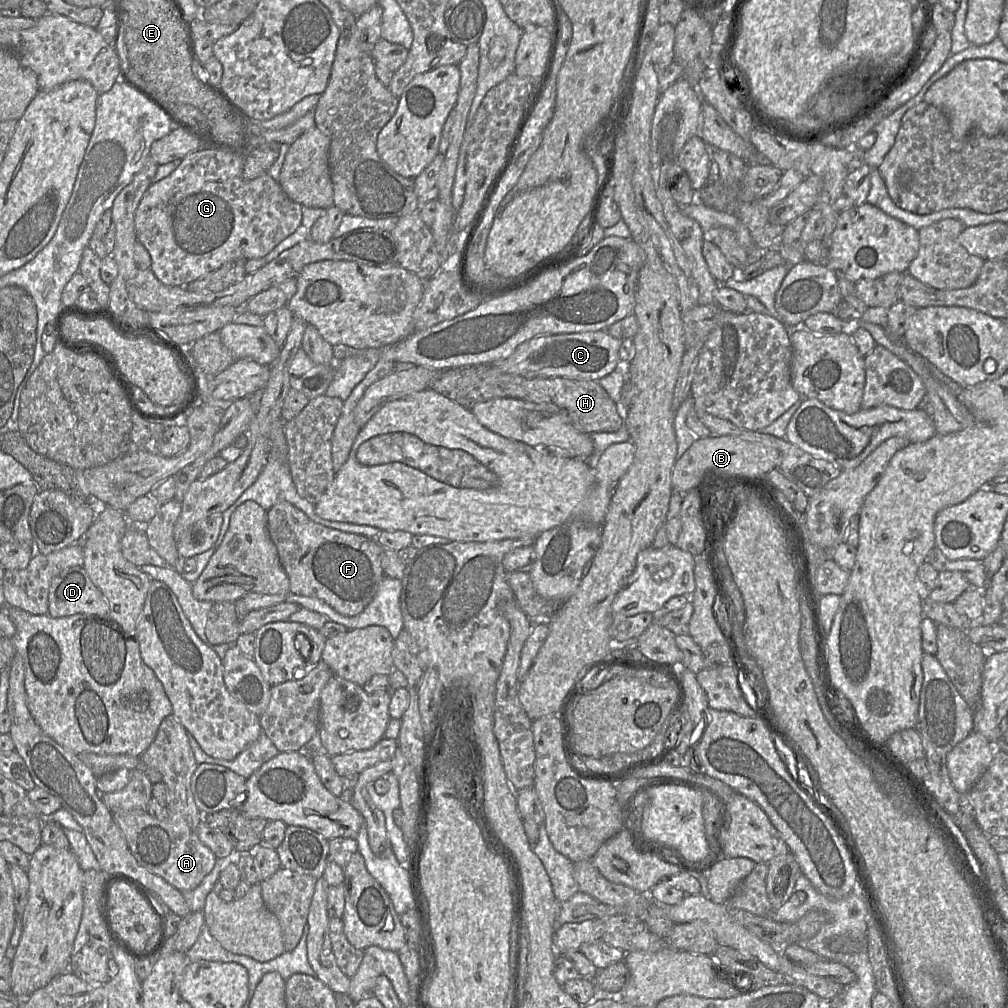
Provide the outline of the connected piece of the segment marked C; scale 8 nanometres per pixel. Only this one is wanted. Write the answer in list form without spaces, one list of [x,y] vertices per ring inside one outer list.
[[[607,331],[541,335],[519,345],[508,358],[490,364],[504,373],[526,378],[598,381],[615,370],[622,341]]]

